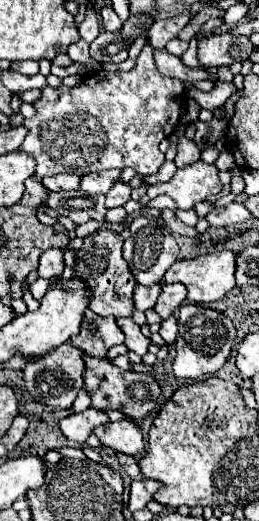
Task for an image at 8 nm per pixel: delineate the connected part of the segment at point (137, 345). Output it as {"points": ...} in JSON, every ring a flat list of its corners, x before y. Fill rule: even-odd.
{"points":[[126,317,126,319,116,319,116,323,118,323,118,327,122,327,122,333,126,335,124,345,126,345,130,351,134,351,136,355,142,357,142,355,148,351,150,339,142,335,140,327,138,327,130,317]]}

